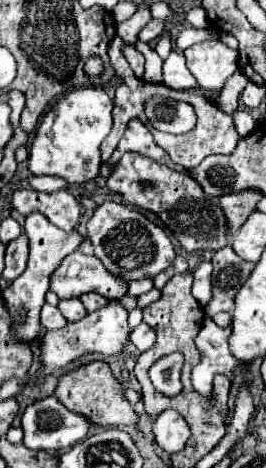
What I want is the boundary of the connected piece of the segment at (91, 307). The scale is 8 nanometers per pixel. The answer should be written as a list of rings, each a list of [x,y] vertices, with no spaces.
[[[96,292],[82,294],[82,296],[80,296],[80,300],[82,300],[82,304],[86,306],[86,310],[88,310],[88,312],[94,312],[94,310],[98,310],[98,308],[102,308],[102,306],[106,306],[106,304],[110,302],[108,298],[104,298],[104,296],[96,294]]]

